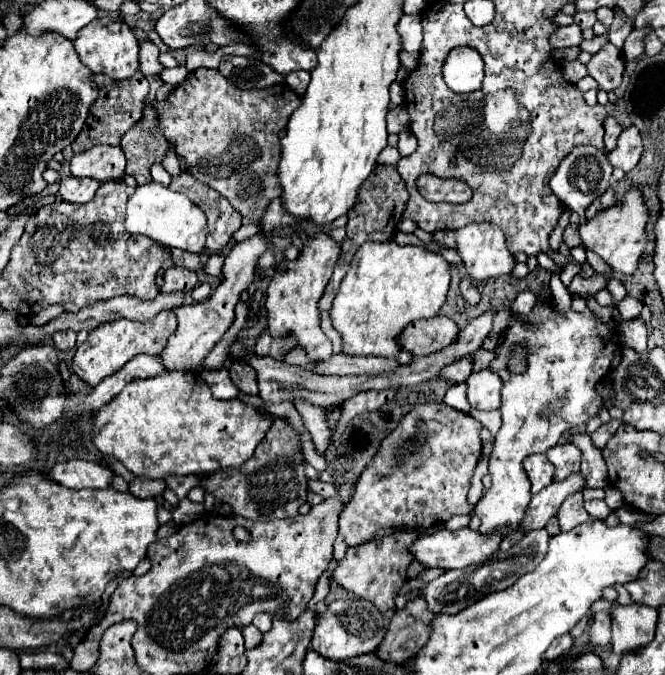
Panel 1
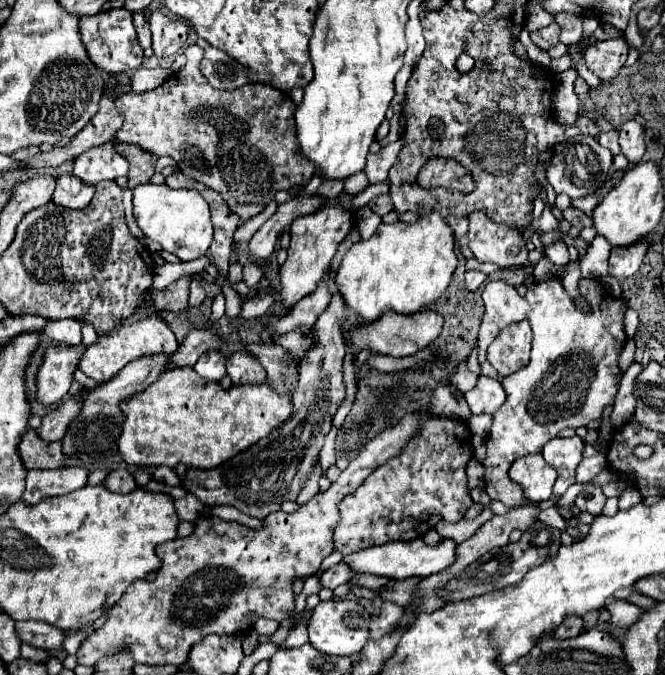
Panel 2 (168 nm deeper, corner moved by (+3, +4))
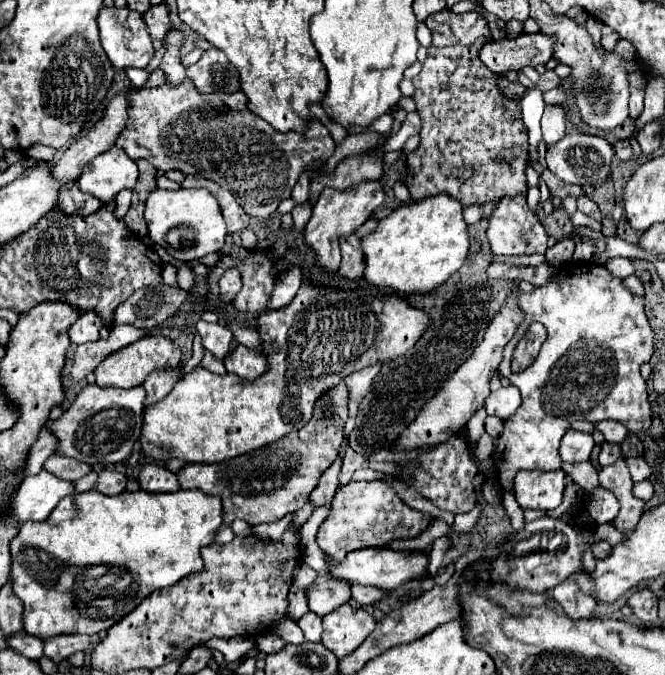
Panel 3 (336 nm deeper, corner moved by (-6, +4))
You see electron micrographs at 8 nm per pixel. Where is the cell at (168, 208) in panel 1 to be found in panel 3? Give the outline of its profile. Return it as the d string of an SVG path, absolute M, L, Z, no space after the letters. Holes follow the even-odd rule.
M155 189L145 205L145 221L151 241L163 247L177 261L191 261L207 253L217 253L227 237L227 225L219 203L207 189Z

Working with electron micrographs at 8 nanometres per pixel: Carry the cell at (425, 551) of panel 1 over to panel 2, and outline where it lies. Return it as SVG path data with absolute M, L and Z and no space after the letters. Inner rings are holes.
M418 537L412 541L394 541L394 543L386 543L386 545L378 545L378 547L368 547L368 549L356 551L354 555L344 557L344 561L358 575L372 573L372 575L384 575L384 577L392 577L392 579L406 579L412 575L428 577L428 575L448 569L450 563L454 563L456 547L458 547L458 543L454 539L442 539L436 545L428 545L428 543L424 543L422 537Z

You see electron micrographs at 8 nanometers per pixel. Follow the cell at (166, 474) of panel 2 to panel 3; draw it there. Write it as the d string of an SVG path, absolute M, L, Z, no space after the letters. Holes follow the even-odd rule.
M143 465L143 469L139 471L139 487L143 491L151 491L151 493L163 493L163 491L177 491L179 483L177 483L177 475L169 469L165 469L163 465Z

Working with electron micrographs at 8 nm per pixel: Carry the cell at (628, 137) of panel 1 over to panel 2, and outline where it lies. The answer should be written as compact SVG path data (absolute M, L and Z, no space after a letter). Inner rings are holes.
M626 121L620 129L620 149L622 149L622 155L628 159L630 165L636 165L644 151L646 151L646 145L644 145L644 127L636 121Z

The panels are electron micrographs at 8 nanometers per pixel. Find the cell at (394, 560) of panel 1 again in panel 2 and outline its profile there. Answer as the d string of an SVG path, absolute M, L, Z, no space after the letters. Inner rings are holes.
M340 561L338 565L334 565L334 567L326 569L326 571L322 573L320 581L322 581L322 587L328 587L328 589L336 589L338 585L342 585L342 583L350 581L354 575L356 575L356 573L354 573L354 569L352 569L348 563Z

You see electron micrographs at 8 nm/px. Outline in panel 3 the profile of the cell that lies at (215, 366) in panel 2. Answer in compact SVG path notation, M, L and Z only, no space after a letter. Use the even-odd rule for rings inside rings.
M197 321L197 333L201 335L203 339L203 347L207 351L211 351L217 359L223 359L229 349L231 349L231 341L233 341L233 335L231 331L225 327L225 325L219 325L219 323L207 323L207 321Z

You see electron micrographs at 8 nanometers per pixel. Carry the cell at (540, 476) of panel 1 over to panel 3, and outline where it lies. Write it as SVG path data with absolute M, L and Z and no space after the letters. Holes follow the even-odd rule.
M519 471L515 477L515 497L521 509L555 509L563 499L565 473L557 471Z

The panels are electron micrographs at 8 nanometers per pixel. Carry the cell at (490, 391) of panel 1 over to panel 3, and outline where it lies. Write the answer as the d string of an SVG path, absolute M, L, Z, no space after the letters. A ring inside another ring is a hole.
M515 385L501 387L499 391L489 393L489 397L485 399L487 415L495 415L499 419L509 419L519 409L519 405L521 405L521 395Z

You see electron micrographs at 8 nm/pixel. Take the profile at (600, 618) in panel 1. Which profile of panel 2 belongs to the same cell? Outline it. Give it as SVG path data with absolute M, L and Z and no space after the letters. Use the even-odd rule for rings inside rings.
M614 599L606 605L606 611L610 613L610 625L614 627L630 627L634 621L638 621L638 615L642 615L642 609L636 605L630 605L624 599Z

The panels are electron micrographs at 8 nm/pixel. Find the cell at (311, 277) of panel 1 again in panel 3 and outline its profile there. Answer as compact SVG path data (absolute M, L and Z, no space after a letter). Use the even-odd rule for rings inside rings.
M363 181L351 189L337 191L331 187L325 187L313 207L313 215L305 227L305 241L313 247L313 251L319 257L319 265L325 271L337 271L341 263L341 249L339 241L343 235L353 233L357 227L361 227L369 215L385 201L385 191L379 181Z

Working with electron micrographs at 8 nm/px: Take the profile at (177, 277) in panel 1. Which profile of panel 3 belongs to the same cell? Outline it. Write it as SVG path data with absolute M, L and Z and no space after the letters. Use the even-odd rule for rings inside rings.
M165 283L155 287L143 287L135 291L127 301L115 309L113 325L131 323L139 329L155 329L163 325L189 301L189 291L169 287Z

